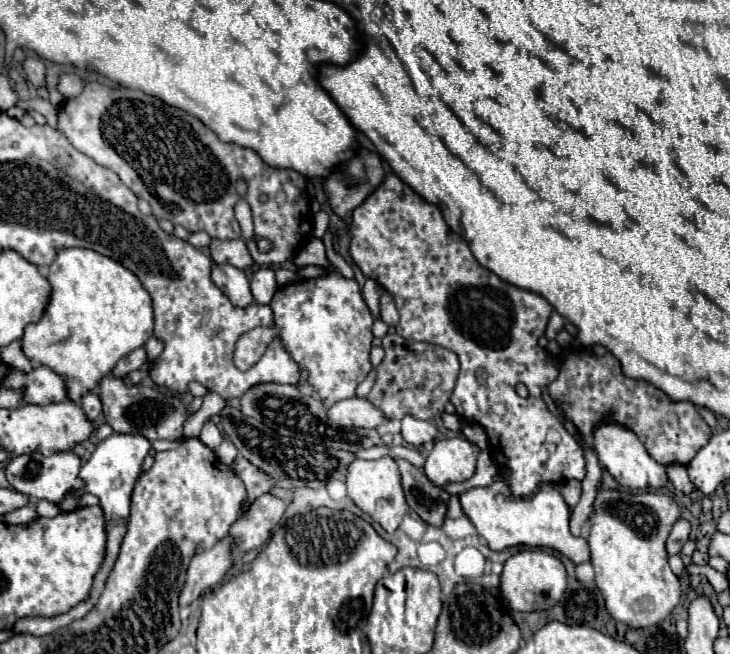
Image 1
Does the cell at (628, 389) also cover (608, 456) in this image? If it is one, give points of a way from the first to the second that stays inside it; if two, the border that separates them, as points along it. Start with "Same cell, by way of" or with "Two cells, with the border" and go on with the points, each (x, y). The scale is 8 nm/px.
Two cells, with the border (590, 439), (593, 430), (596, 428), (596, 423), (600, 423), (600, 421), (615, 421), (627, 428), (631, 428), (642, 442)

